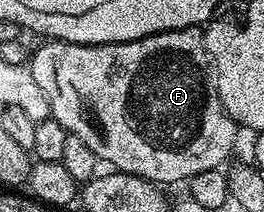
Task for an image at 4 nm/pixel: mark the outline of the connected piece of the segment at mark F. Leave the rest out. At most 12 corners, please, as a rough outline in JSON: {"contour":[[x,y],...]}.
{"contour":[[197,27],[42,42],[52,119],[159,186],[222,168],[239,125]]}

